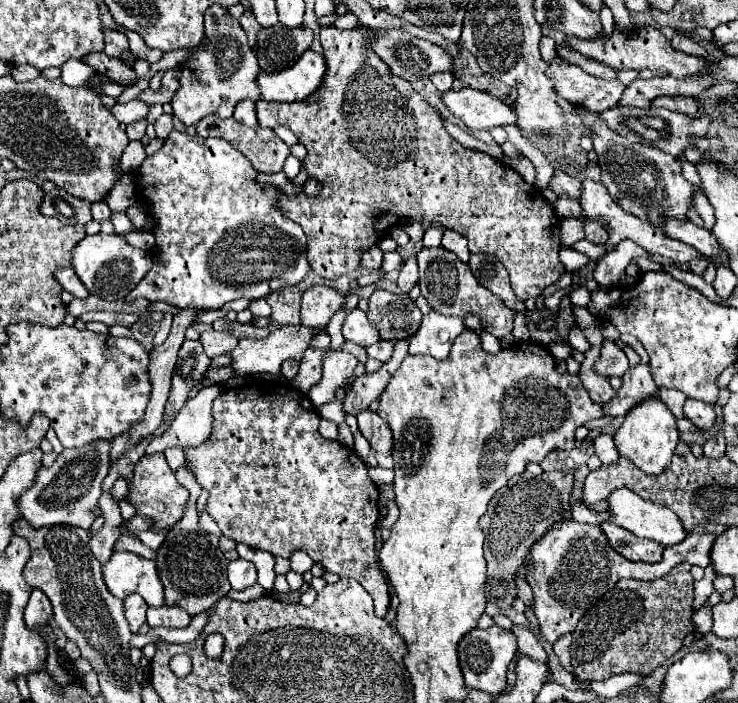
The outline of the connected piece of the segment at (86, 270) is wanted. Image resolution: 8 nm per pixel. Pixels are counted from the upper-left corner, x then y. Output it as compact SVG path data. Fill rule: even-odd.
M98 233L86 235L76 245L76 249L72 251L72 269L92 295L104 299L124 299L152 269L152 257L148 255L148 251L132 247L122 235Z

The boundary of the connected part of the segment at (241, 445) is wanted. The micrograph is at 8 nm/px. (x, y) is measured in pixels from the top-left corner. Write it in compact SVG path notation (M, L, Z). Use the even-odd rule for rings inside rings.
M252 381L246 387L240 389L228 389L224 391L218 399L216 405L212 407L212 415L214 415L214 423L212 423L212 437L200 445L200 449L196 449L196 453L186 453L186 463L190 465L190 469L196 475L196 481L206 487L210 491L208 503L206 503L206 511L208 515L218 523L218 527L222 529L222 533L230 539L234 539L236 543L244 543L262 551L268 551L276 557L290 557L294 549L306 551L314 563L322 565L326 571L336 573L340 577L352 577L356 579L374 599L374 611L378 617L384 617L388 613L390 607L390 591L388 591L388 577L384 575L384 571L380 569L380 563L376 559L376 525L380 521L380 507L378 507L378 487L376 483L370 479L368 475L368 467L364 465L364 461L356 455L354 449L338 443L338 441L330 441L324 439L318 433L318 425L320 425L320 413L318 409L312 405L312 401L308 401L308 397L288 385L280 385L278 381Z

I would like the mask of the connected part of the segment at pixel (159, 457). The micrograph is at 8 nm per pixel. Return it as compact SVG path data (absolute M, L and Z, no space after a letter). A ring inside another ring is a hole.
M154 453L152 457L142 457L136 463L128 501L138 509L138 515L148 515L154 519L154 529L164 529L164 527L172 527L182 517L188 501L188 489L184 489L176 481L176 475L168 467L164 453Z

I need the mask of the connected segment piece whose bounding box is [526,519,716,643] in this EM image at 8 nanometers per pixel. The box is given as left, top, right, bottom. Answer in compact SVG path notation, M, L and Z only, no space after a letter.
M574 519L558 521L530 547L526 555L526 579L534 591L534 613L540 623L540 633L548 643L554 643L560 635L574 631L578 619L588 611L588 607L608 593L620 579L654 581L684 561L700 565L702 569L708 567L714 541L716 533L688 533L680 545L666 547L660 561L632 563L612 549L600 525L576 523Z

